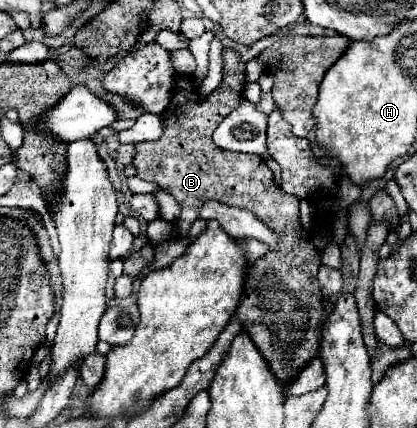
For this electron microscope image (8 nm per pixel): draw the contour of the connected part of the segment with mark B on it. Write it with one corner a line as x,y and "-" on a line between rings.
224,49
224,81
208,99
200,99
198,87
188,77
176,77
176,93
164,113
164,135
158,141
136,145
138,153
134,167
140,179
154,181
176,197
182,207
178,219
182,237
186,237
190,225
198,219
200,207
208,199
248,209
276,231
278,251
268,251
268,255
248,265
244,295
236,317
246,323
248,335
268,361
278,383
284,387
310,363
312,357
318,355
322,323
334,303
320,295
316,281
322,265
320,253
308,239
300,237
302,223
298,199
280,191
270,167
258,155
240,153
240,157
236,157
236,153
224,151
212,141
216,125
220,125
220,121
240,103
240,93
246,83
244,67
246,63
236,51

